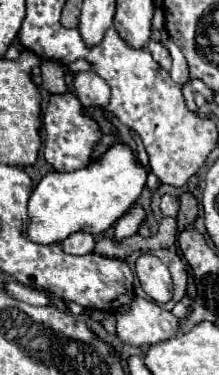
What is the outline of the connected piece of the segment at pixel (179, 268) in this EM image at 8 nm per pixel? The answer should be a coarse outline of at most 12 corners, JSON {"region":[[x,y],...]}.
{"region":[[176,251],[152,253],[168,265],[174,297],[164,305],[170,311],[187,293],[188,269]]}

